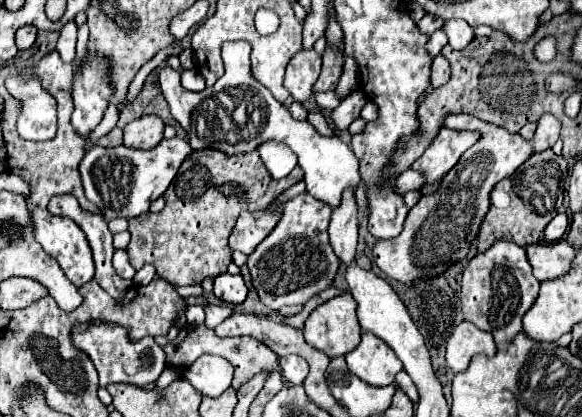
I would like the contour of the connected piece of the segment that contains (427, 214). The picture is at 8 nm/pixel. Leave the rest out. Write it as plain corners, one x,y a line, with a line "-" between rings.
467,113
449,115
445,119
445,127
479,131
481,139
471,149
467,149
455,169
443,177
437,193
421,197
419,203
409,209
403,231
397,237
379,241
373,247
373,261
377,267
387,277
399,279
407,285
413,279
443,273
451,263
463,259
469,253
471,239
477,237
483,213
487,213
491,189
497,181
511,175
533,153
531,143
519,133
509,133
499,125
481,121

